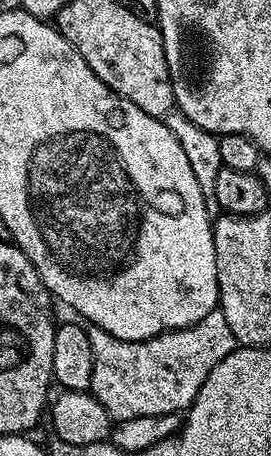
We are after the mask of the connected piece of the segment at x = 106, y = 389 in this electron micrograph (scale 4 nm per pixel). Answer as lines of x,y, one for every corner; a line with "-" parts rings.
218,310
205,314
201,322
191,328
178,328
172,332
162,332
148,340
129,342
121,338
113,338
105,330
94,326
87,328
89,346
93,350
93,378
89,392
108,412
112,421
118,422
129,418
149,418
161,414
182,413
191,407
197,398
205,378
221,362
221,358
235,351
237,345
233,338
233,330
229,330
229,322
225,322
225,314

